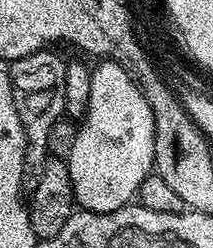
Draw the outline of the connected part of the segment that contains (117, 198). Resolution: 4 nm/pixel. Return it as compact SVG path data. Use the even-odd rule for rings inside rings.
M101 59L91 69L91 95L67 158L73 200L86 213L110 213L130 204L139 183L154 172L155 115L137 82L115 60Z

